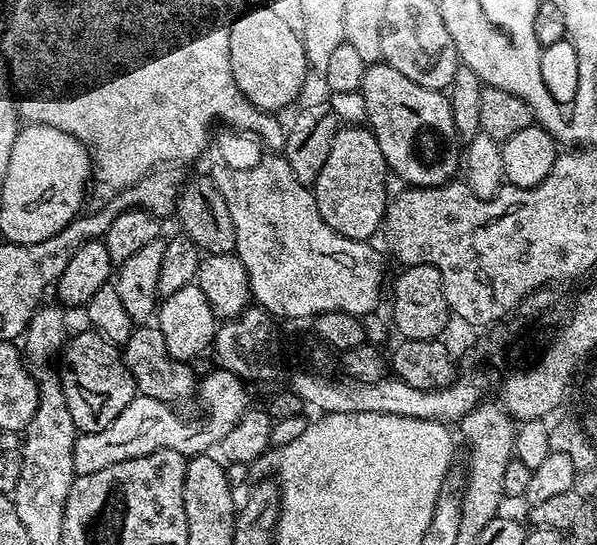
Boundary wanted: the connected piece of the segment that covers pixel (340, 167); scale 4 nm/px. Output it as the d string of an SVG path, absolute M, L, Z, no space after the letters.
M366 127L339 128L324 169L312 186L314 202L324 223L348 239L369 242L370 236L384 225L388 204L386 177L386 160L373 132Z

